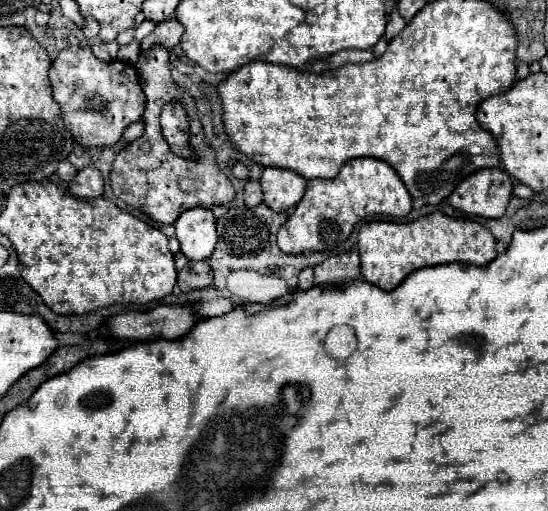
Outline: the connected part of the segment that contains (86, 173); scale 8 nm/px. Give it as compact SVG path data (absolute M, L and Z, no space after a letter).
M84 167L72 181L70 191L76 197L100 197L104 193L104 179L96 167Z

